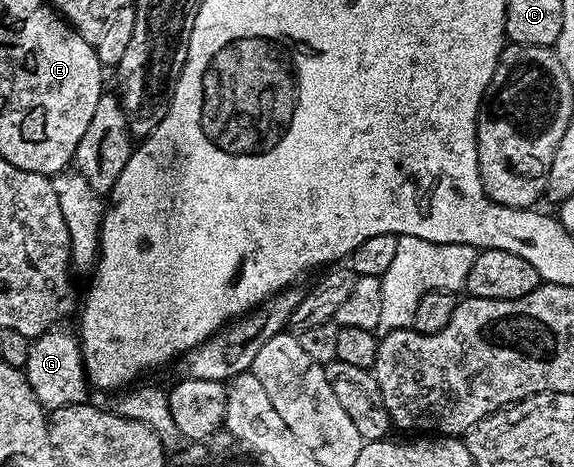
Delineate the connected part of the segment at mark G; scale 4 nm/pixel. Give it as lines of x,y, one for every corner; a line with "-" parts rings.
52,329
44,335
36,335
28,345
28,359
21,368
29,381
29,389
33,389
33,397
48,412
61,409
65,405
77,405
88,402
89,384
87,370
83,368
83,351
78,338
67,331

